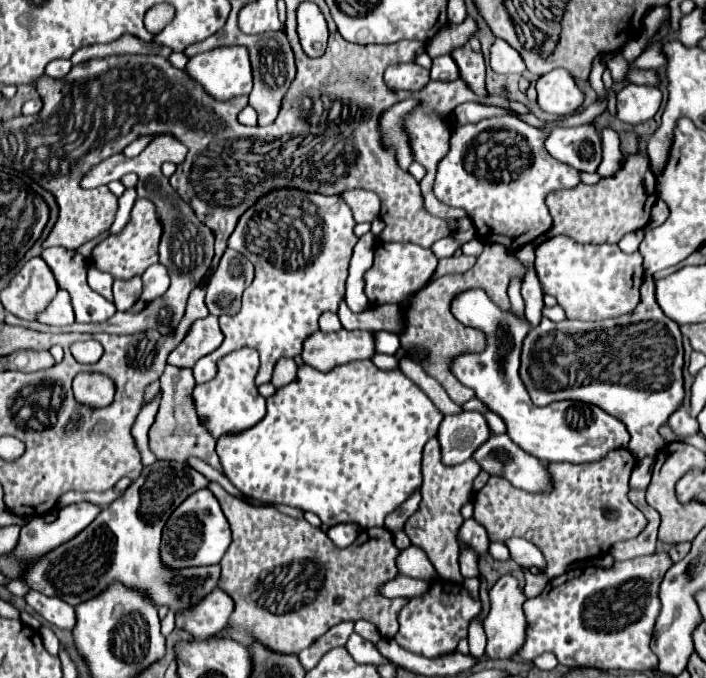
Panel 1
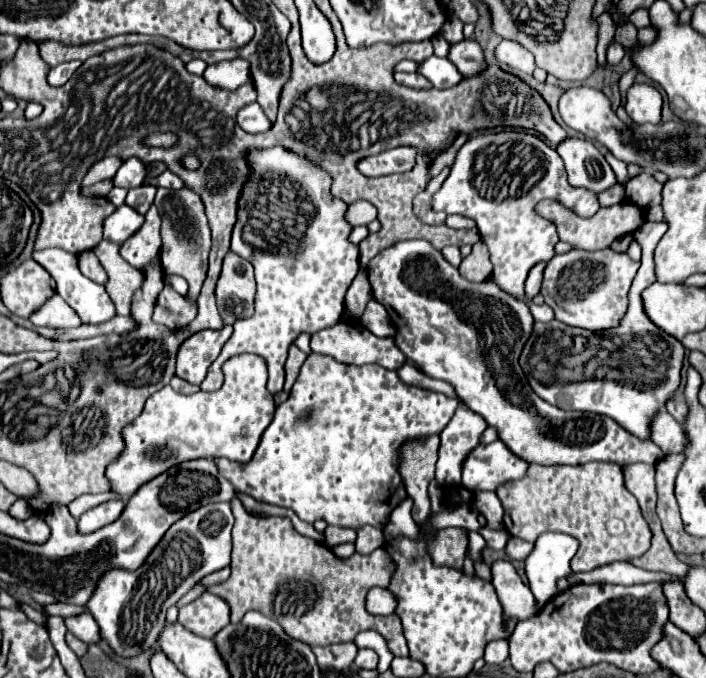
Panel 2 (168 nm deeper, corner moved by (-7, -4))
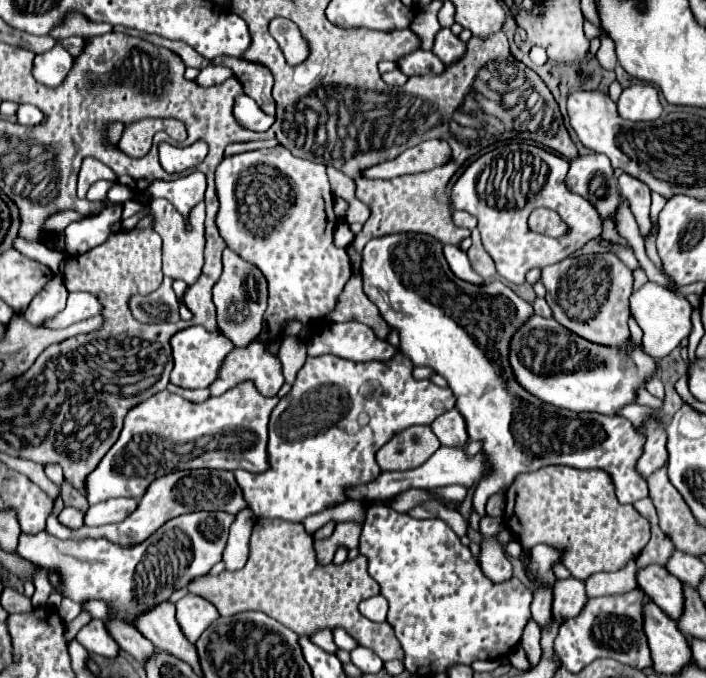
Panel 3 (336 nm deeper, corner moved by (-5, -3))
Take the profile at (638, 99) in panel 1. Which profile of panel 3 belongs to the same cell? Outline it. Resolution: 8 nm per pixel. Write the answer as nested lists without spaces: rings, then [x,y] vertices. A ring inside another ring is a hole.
[[[632,85],[618,99],[618,115],[628,121],[654,121],[662,115],[658,89],[652,85]]]

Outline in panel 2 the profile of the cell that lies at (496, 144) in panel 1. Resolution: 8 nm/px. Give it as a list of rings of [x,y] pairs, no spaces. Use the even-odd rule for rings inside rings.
[[[502,130],[502,132],[476,132],[466,144],[456,152],[454,164],[450,168],[450,176],[444,180],[442,188],[432,196],[432,208],[436,212],[446,214],[460,214],[468,216],[476,222],[482,242],[490,250],[490,260],[494,264],[494,280],[496,284],[508,292],[514,298],[524,296],[524,282],[528,276],[528,270],[538,262],[548,262],[554,256],[554,244],[558,242],[556,226],[538,216],[536,204],[544,198],[558,198],[572,210],[576,210],[580,216],[592,216],[598,212],[600,204],[594,192],[588,188],[574,188],[566,180],[564,162],[560,160],[558,152],[550,148],[544,140],[540,140],[534,134],[528,132],[516,132],[516,130]]]

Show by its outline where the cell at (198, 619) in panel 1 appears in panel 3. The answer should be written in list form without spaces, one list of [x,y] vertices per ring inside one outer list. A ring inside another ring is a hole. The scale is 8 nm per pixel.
[[[192,593],[176,603],[176,621],[190,643],[194,643],[218,617],[218,609],[212,603]]]

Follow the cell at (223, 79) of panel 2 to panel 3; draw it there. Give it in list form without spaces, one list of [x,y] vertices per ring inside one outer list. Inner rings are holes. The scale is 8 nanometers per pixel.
[[[208,65],[200,71],[200,75],[194,79],[194,83],[200,87],[210,87],[210,85],[218,85],[218,83],[226,81],[228,77],[232,77],[230,69],[226,69],[222,65]]]

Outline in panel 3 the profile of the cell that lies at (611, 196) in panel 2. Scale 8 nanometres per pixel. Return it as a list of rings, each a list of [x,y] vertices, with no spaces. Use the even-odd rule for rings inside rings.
[[[602,221],[602,224],[601,237],[603,239],[611,240],[623,246],[630,246],[627,240],[619,235],[615,229],[615,225],[612,225],[612,221]]]

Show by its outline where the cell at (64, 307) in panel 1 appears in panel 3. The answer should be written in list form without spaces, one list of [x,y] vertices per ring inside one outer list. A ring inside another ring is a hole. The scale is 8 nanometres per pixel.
[[[54,275],[46,283],[46,287],[36,295],[36,299],[30,303],[24,317],[34,325],[42,325],[46,319],[54,317],[66,307],[66,299],[68,299],[68,291],[62,283],[62,275]]]

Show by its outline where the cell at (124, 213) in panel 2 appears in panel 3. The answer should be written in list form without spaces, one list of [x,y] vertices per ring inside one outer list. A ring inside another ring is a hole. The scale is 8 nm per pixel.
[[[108,207],[100,215],[92,215],[88,219],[70,223],[70,227],[66,227],[64,231],[66,253],[80,255],[102,245],[110,235],[110,227],[116,221],[120,221],[120,215],[122,215],[120,207]]]

